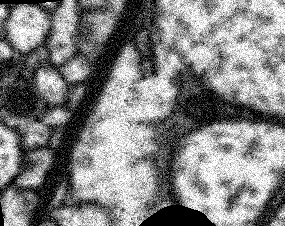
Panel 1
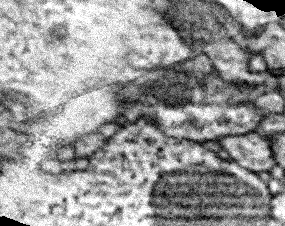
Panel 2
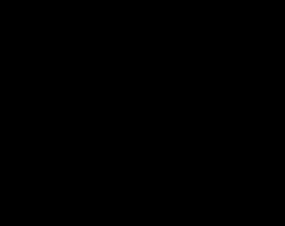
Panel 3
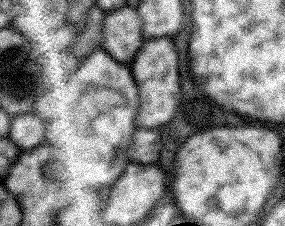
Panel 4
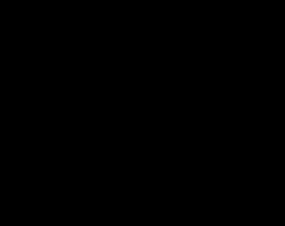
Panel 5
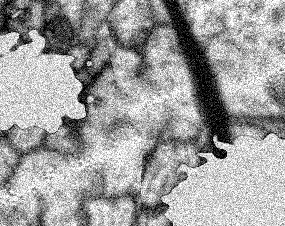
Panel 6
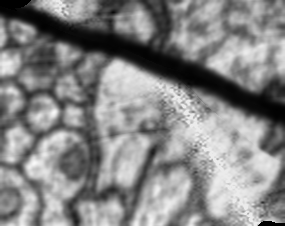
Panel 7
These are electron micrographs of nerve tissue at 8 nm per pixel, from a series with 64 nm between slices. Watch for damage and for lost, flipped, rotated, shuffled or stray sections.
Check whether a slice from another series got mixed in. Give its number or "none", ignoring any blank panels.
2

